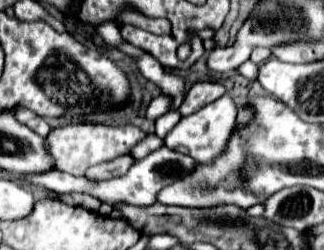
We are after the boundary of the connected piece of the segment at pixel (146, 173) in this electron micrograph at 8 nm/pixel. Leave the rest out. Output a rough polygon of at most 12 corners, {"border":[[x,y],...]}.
{"border":[[161,147],[125,177],[89,181],[63,171],[25,175],[57,193],[103,201],[155,203],[157,193],[189,175],[197,161]]}

